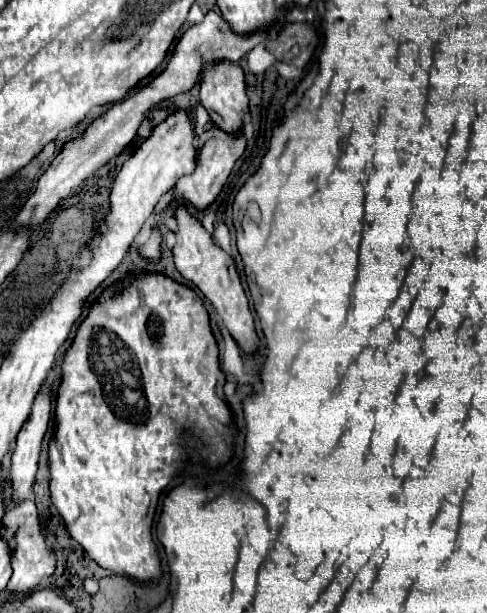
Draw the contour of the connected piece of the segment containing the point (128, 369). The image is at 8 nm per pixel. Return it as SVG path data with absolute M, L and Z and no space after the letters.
M140 272L138 276L128 276L116 286L106 288L94 302L88 306L88 316L80 322L78 332L70 344L70 348L64 354L62 362L62 382L56 394L56 430L54 438L48 444L48 468L50 468L50 498L60 516L64 518L66 530L70 536L82 544L82 548L88 552L92 560L96 560L102 568L122 574L128 578L136 580L150 580L150 578L160 578L160 558L156 554L156 546L152 542L152 522L154 522L154 508L158 504L160 492L170 484L174 474L180 470L182 460L184 460L184 448L182 442L178 440L178 434L188 428L196 430L196 438L206 446L202 456L212 464L218 466L230 458L230 448L226 444L226 434L228 434L228 422L230 422L230 410L224 402L224 372L218 366L218 346L210 330L208 322L208 312L202 304L202 300L196 296L196 292L186 286L178 284L166 274L160 272Z

